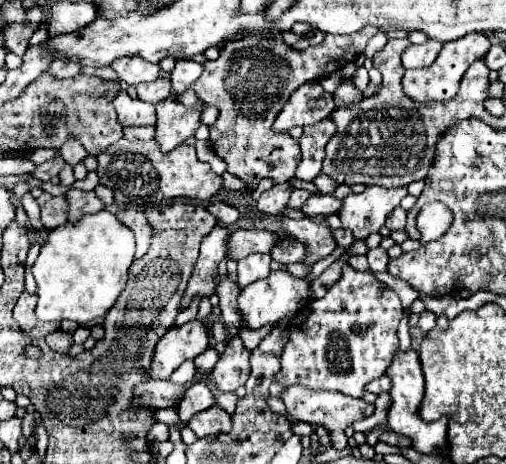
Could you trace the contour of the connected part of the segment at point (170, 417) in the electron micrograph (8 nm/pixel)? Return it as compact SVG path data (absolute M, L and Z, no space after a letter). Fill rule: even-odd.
M157 408L153 420L155 420L155 422L163 422L163 424L175 424L175 426L179 426L179 428L185 426L185 424L179 420L177 412L171 410L171 408L165 408L165 410L163 410L163 408Z

